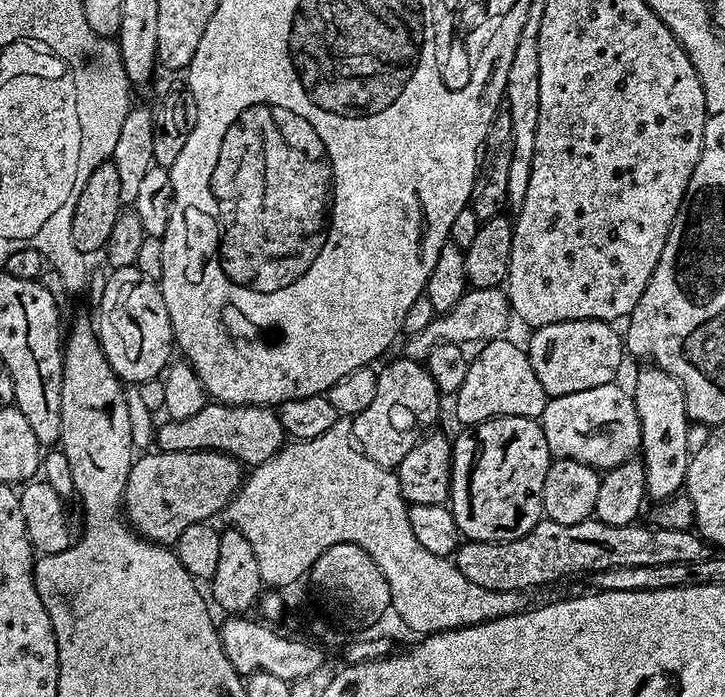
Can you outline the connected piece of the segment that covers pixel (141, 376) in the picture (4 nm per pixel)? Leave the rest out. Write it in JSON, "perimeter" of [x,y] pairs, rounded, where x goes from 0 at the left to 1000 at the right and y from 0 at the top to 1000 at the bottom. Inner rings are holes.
{"perimeter":[[[186,380],[156,386],[156,390],[149,397],[143,425],[135,438],[135,446],[138,446],[138,459],[132,462],[132,478],[138,485],[138,495],[142,499],[142,506],[146,508],[148,518],[152,519],[153,529],[157,531],[160,539],[164,541],[170,549],[192,554],[201,547],[217,544],[233,527],[237,516],[234,511],[237,505],[240,508],[241,498],[241,482],[239,479],[237,463],[234,462],[233,445],[229,442],[229,433],[228,429],[223,428],[219,409],[214,403],[194,399],[193,389],[190,389]]]}

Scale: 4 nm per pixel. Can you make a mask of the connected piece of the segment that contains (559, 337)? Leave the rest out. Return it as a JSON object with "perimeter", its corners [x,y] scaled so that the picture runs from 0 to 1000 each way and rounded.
{"perimeter":[[[788,459],[738,472],[726,504],[750,567],[797,565],[797,560],[846,549],[855,521],[863,516],[863,501],[857,478],[844,471],[836,459]]]}

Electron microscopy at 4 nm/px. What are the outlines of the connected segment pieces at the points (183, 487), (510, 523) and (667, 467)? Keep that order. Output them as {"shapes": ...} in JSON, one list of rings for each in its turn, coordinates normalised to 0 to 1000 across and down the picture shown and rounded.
{"shapes":[[[[206,647],[183,659],[182,673],[171,704],[171,740],[183,763],[208,775],[211,780],[241,782],[243,775],[259,755],[291,747],[320,722],[320,713],[334,696],[334,667],[310,648],[222,648]]],[[[684,597],[680,603],[666,603],[663,608],[647,613],[644,617],[640,617],[640,621],[634,627],[628,627],[623,640],[621,727],[636,770],[641,776],[663,775],[665,778],[676,778],[677,780],[691,780],[694,775],[713,775],[726,766],[731,766],[731,760],[737,760],[737,755],[742,755],[745,747],[752,745],[750,699],[753,697],[753,680],[763,659],[761,647],[753,640],[753,623],[746,617],[743,607],[732,597]]],[[[903,524],[888,527],[894,528],[881,534],[874,554],[872,552],[872,564],[881,597],[883,651],[891,680],[891,712],[895,719],[909,720],[934,710],[948,693],[954,650],[953,610],[939,551]]]]}

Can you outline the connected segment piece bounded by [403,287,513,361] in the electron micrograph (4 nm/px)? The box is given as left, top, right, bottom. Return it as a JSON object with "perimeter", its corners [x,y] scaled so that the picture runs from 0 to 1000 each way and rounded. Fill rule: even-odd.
{"perimeter":[[[647,412],[640,426],[619,448],[603,452],[581,478],[561,484],[556,509],[564,516],[583,518],[606,494],[661,495],[663,491],[694,484],[701,459],[708,458],[706,438],[701,433],[699,418],[688,413]],[[662,488],[662,489],[661,489]]]}

